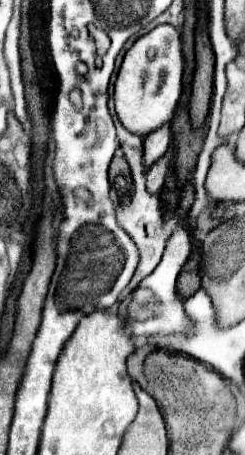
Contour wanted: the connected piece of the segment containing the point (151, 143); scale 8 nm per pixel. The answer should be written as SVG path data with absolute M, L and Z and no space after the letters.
M163 126L145 138L145 170L149 170L161 156L165 156L171 142L171 128Z

